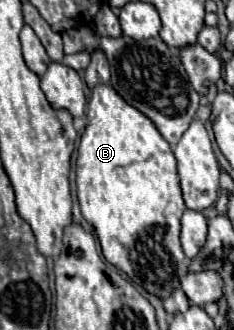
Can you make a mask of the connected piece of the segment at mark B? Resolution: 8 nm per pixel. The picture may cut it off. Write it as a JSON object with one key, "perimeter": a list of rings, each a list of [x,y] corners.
{"perimeter":[[[97,85],[91,91],[87,105],[89,125],[81,135],[79,157],[77,157],[77,197],[81,213],[101,243],[103,257],[107,263],[121,269],[135,285],[147,293],[167,299],[179,287],[179,273],[187,271],[187,257],[181,249],[181,215],[187,209],[181,197],[177,179],[177,161],[169,143],[161,137],[157,127],[135,107],[125,103],[111,85]]]}

